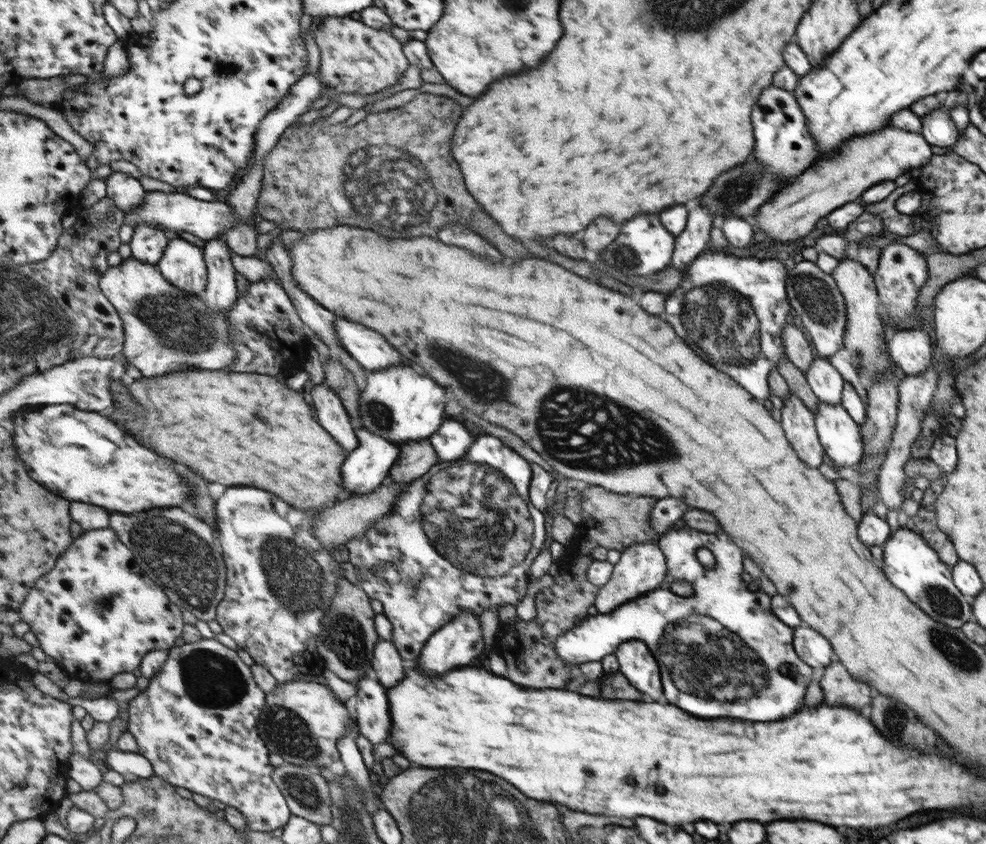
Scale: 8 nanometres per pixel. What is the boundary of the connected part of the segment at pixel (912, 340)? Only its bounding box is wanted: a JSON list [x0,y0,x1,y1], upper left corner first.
[887,330,932,376]

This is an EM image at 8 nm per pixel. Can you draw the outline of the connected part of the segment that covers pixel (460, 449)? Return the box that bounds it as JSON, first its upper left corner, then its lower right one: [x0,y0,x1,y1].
[428,418,475,463]

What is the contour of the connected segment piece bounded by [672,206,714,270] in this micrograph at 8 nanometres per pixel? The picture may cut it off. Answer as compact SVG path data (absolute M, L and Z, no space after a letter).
M696 206L687 217L686 229L680 233L676 240L675 255L672 256L672 267L676 270L687 268L688 262L694 261L706 248L710 241L714 216L709 208Z

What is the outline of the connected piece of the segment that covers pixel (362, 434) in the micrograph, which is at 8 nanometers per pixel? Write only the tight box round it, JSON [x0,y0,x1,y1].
[344,427,401,495]

